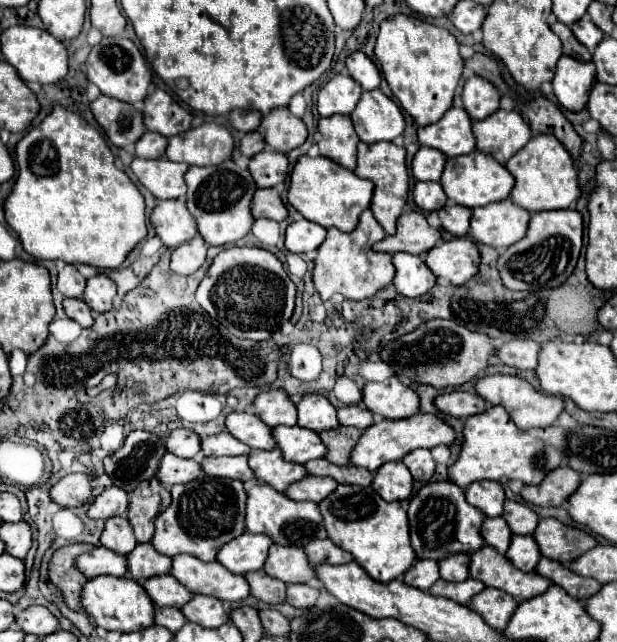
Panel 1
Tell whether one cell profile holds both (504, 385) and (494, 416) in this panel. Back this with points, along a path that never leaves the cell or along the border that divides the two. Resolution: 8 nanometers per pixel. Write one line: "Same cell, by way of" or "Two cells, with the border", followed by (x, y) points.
Two cells, with the border (487, 406), (502, 405), (507, 410), (509, 417), (515, 422), (515, 425), (518, 425), (518, 428), (522, 430), (551, 426)

